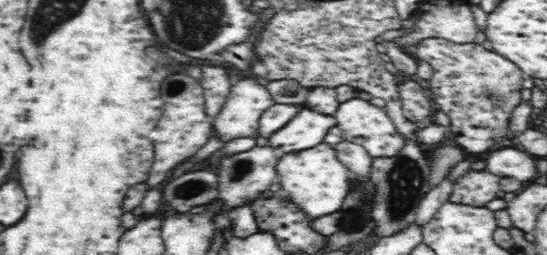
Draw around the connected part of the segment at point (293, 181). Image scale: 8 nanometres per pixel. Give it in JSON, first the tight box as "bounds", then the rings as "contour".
{"bounds":[277,141,349,219],"contour":[[[322,141],[316,146],[285,154],[286,156],[280,154],[277,178],[282,184],[282,193],[292,198],[289,202],[298,202],[295,206],[312,219],[338,212],[343,208],[344,198],[348,197],[349,170],[338,160],[333,145]]]}

